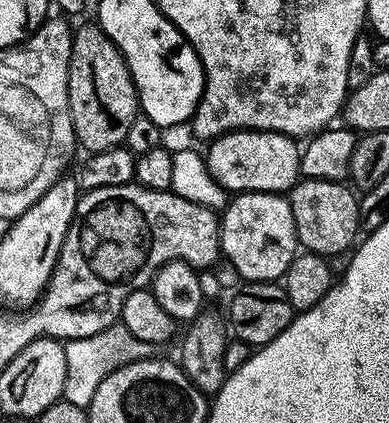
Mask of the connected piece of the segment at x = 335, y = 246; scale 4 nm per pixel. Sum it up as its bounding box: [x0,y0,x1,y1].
[287,178,360,257]

